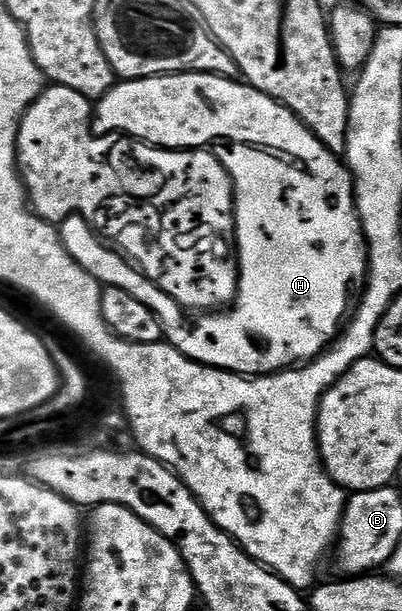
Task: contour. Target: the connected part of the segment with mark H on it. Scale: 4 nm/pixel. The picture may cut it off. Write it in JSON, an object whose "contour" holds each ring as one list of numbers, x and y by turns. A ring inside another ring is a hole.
{"contour":[[165,74,159,78,132,78,119,81,105,96,97,99,92,110,92,126,99,135,121,132,125,137,147,142,150,146,160,146,164,150,212,148,212,153,220,159,226,171,229,172,230,184,234,187,234,208,237,218,236,246,239,251,250,250,250,286,239,285,238,295,234,297,232,305,221,312,202,312,197,316,188,316,187,311,180,308,176,300,172,300,172,296,159,290,155,282,150,281,141,270,135,268,131,263,130,267,112,247,105,246,94,235,95,227,87,219,81,216,71,216,60,223,57,232,68,256,72,256,72,260,76,260,76,264,80,264,80,268,84,268,84,272,88,272,88,276,92,276,103,287,124,288,124,292,136,296,136,300,140,300,140,304,148,304,148,308,152,308,152,312,160,320,165,341,169,342,171,346,175,346,181,354,188,356,201,366,213,366,216,370,228,370,232,374,243,376,279,374,281,370,289,370,299,364,309,362,311,358,317,358,338,337,356,299,364,290,366,273,370,270,366,237,362,231,362,217,358,215,358,209,354,203,354,178,345,161,339,155,332,153,287,106,280,104,272,96,260,92,256,87,242,80,222,78,219,74]]}

